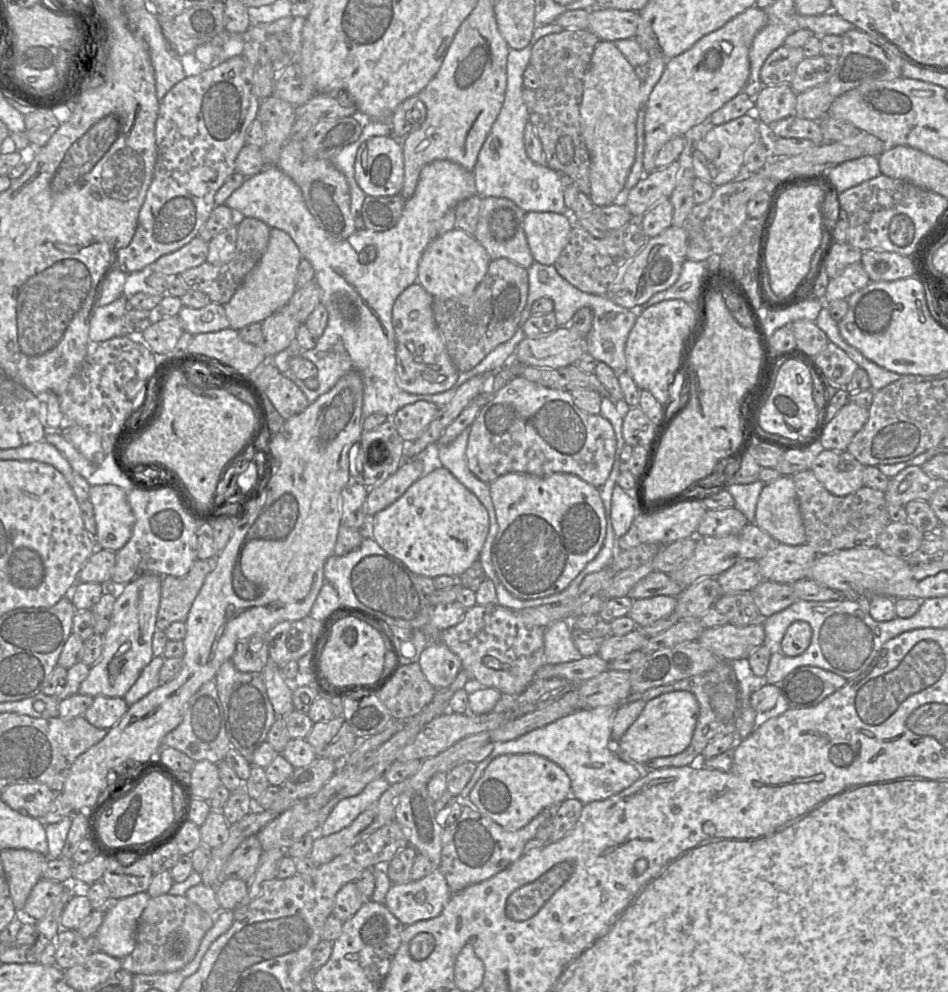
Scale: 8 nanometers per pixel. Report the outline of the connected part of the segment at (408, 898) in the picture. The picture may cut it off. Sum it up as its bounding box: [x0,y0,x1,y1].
[384,869,451,925]

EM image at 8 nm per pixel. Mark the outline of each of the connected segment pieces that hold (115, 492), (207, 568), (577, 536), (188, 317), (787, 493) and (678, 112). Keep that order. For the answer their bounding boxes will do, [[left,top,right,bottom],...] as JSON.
[[89,484,135,550],[156,559,214,631],[488,472,607,599],[178,302,230,335],[755,475,806,543],[645,7,767,174]]

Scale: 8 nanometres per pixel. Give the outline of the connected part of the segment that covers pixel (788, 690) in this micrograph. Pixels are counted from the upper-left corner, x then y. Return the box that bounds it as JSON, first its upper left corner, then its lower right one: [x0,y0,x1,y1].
[778,666,847,709]

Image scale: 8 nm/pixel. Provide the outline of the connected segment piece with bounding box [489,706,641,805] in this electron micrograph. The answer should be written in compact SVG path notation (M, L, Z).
M599 706L578 710L517 739L497 744L489 755L490 763L505 754L537 754L553 761L568 774L572 797L584 805L605 800L641 778L635 766L623 761L608 748L616 709L617 706Z

